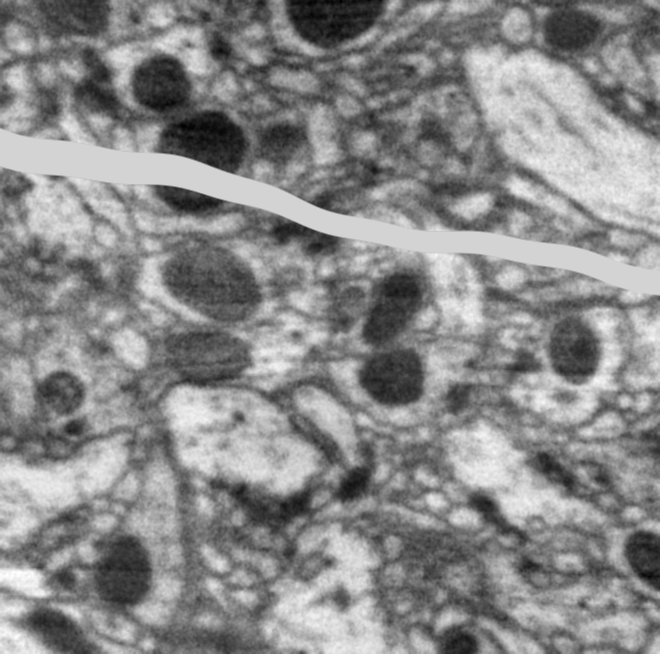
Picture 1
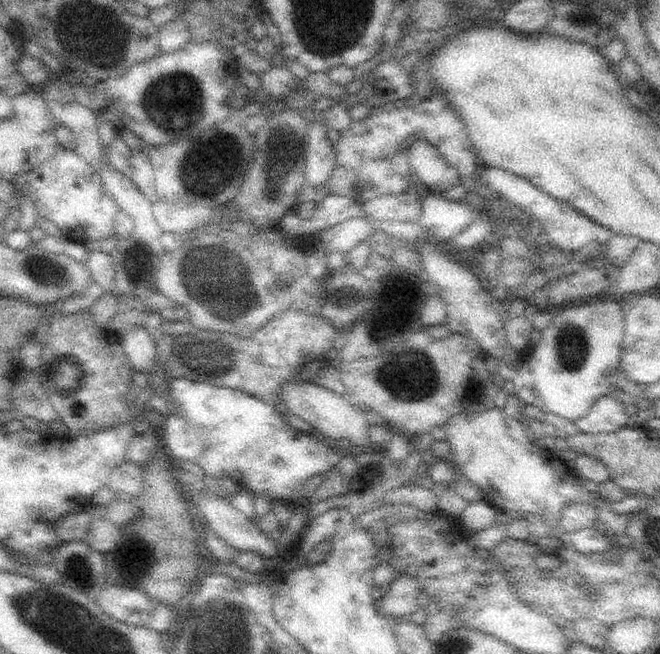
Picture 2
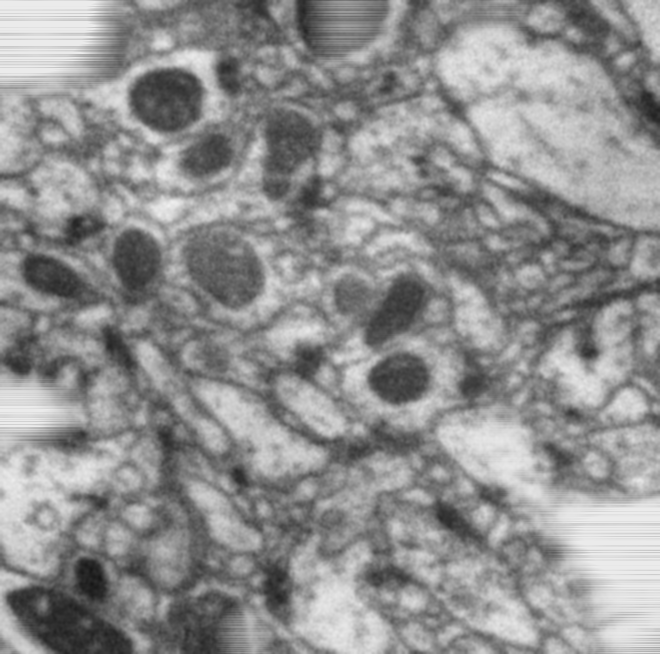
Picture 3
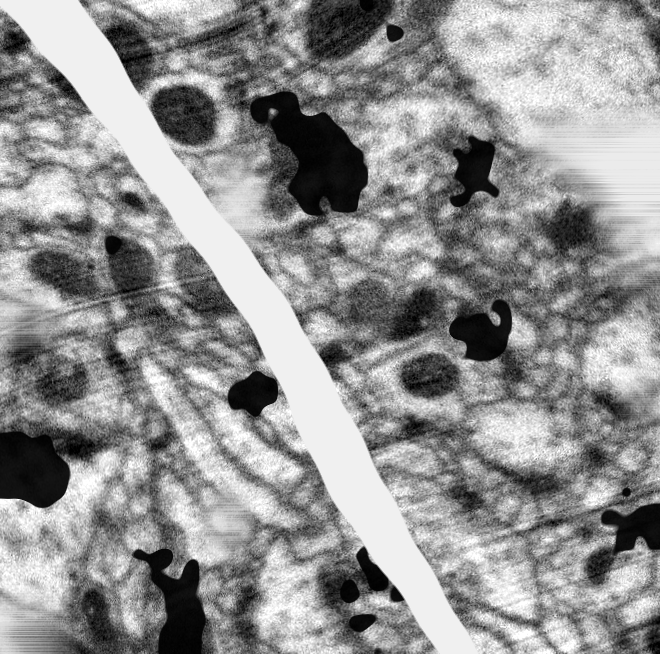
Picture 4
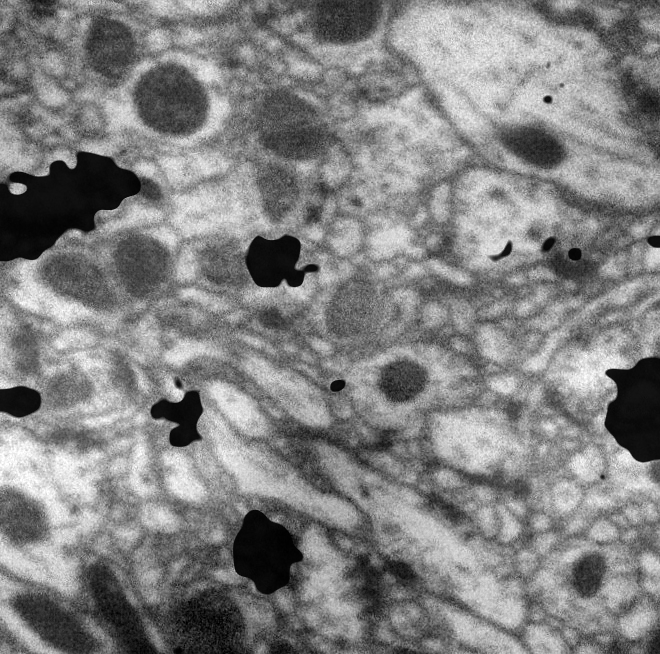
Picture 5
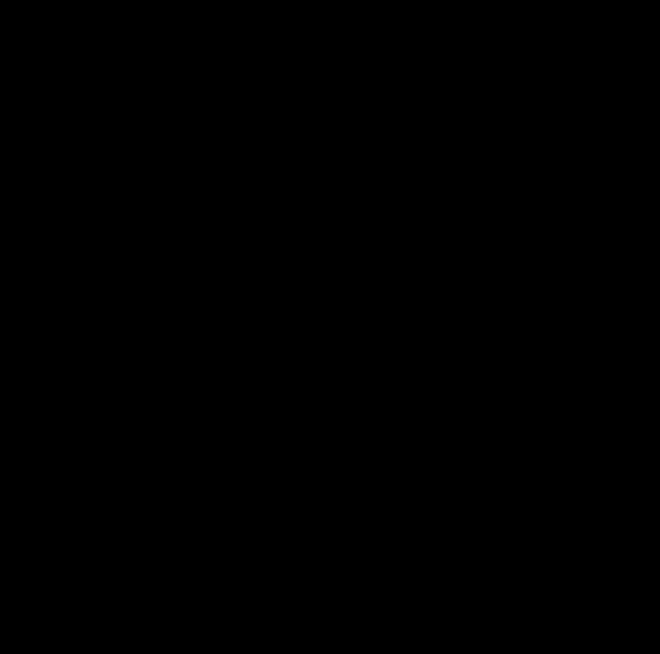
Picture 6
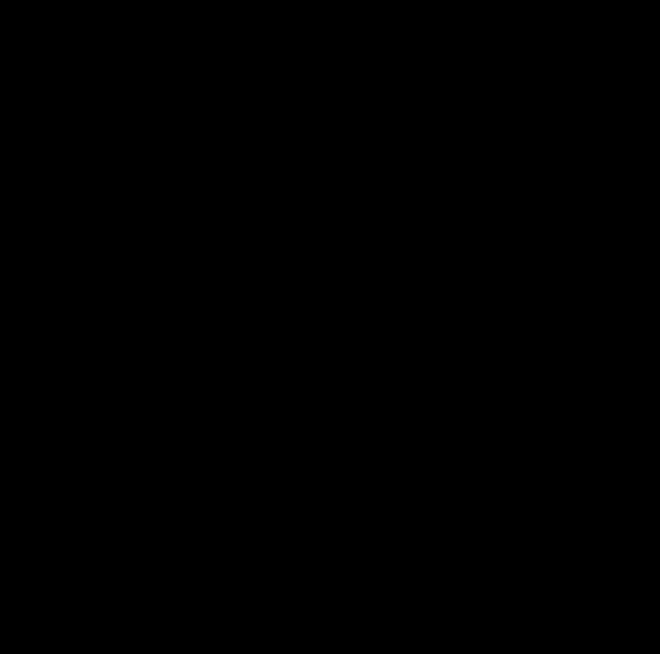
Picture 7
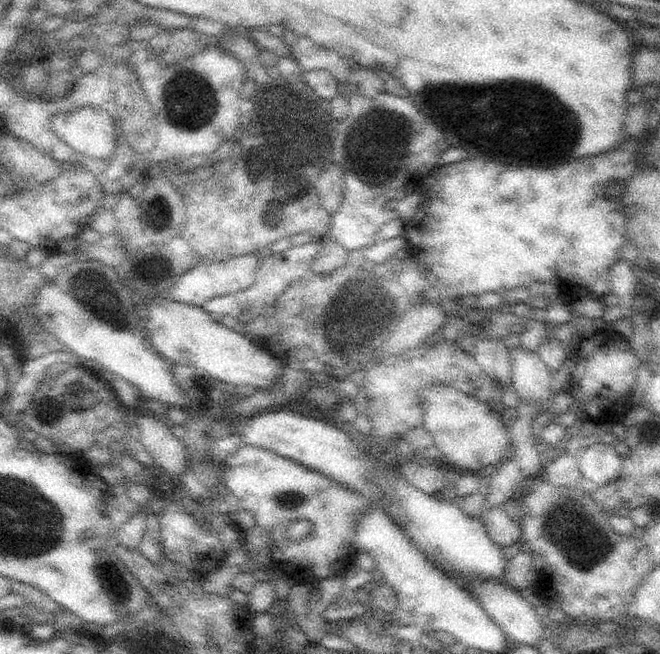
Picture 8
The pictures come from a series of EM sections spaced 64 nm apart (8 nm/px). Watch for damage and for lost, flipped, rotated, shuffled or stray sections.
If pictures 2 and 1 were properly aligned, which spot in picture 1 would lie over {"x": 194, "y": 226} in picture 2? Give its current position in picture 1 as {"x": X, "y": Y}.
{"x": 184, "y": 232}

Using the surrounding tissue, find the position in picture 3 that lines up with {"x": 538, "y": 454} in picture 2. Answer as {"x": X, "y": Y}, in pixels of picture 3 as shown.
{"x": 543, "y": 449}

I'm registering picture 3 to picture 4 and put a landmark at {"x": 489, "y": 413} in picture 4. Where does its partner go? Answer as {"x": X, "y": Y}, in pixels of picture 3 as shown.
{"x": 454, "y": 420}

